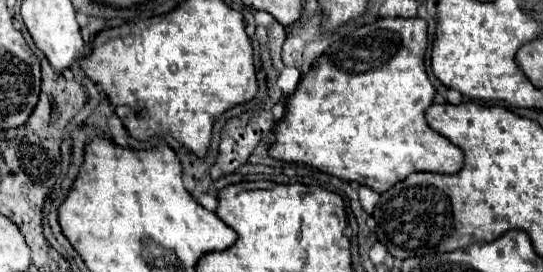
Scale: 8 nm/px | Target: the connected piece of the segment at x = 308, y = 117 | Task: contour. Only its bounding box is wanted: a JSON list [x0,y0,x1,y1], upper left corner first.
[268,17,464,193]

